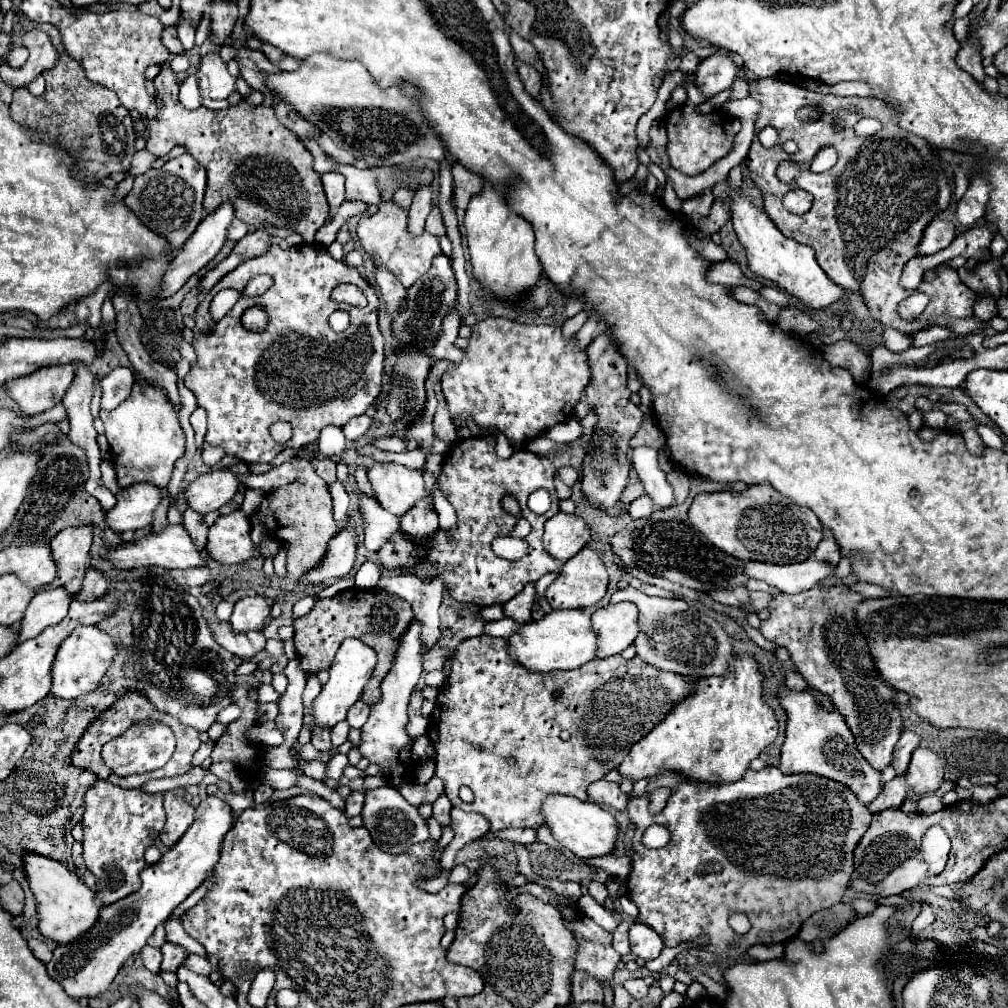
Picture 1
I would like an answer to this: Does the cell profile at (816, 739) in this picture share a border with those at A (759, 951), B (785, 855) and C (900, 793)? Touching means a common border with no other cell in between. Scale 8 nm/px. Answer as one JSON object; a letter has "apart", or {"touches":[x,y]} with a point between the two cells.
{"A":"apart","B":{"touches":[825,778]},"C":{"touches":[876,795]}}

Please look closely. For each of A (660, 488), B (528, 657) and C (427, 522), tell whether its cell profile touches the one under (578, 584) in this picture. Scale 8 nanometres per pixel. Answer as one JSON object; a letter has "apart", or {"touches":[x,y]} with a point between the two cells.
{"A":"apart","B":{"touches":[569,608]},"C":"apart"}

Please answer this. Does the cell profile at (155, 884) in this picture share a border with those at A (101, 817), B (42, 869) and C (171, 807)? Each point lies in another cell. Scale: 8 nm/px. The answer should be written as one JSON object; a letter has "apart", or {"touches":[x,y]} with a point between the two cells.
{"A":{"touches":[129,894]},"B":{"touches":[84,933]},"C":{"touches":[186,829]}}

